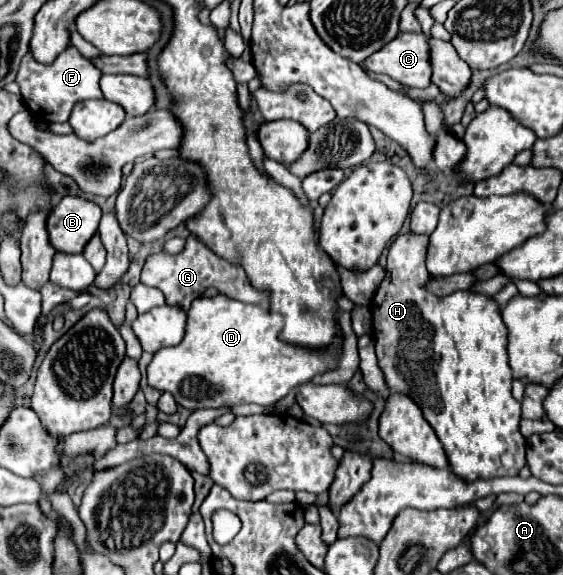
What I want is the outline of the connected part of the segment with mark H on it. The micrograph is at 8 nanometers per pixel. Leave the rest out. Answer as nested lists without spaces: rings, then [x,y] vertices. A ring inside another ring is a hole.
[[[403,234],[397,236],[389,246],[387,254],[387,276],[377,288],[373,298],[373,332],[375,332],[375,352],[379,366],[385,374],[385,382],[391,392],[409,394],[423,410],[425,420],[437,432],[449,468],[455,476],[465,482],[495,476],[517,476],[525,466],[525,446],[527,440],[519,432],[521,422],[521,402],[511,394],[511,368],[507,364],[507,328],[501,320],[499,306],[491,296],[473,294],[469,290],[455,292],[447,298],[435,298],[423,286],[431,280],[425,268],[429,236]],[[503,456],[513,456],[513,466],[503,464]]]

